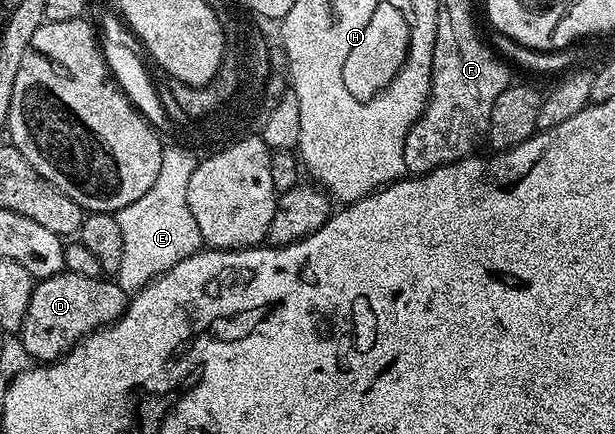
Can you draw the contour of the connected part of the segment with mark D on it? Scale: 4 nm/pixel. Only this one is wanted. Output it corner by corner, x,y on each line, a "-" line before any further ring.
66,269
53,277
45,277
36,282
33,297
29,297
29,309
21,332
23,347
40,364
53,363
71,351
86,335
102,331
104,327
117,322
126,313
128,302
128,292
123,291
121,285
111,277
84,277
82,273

